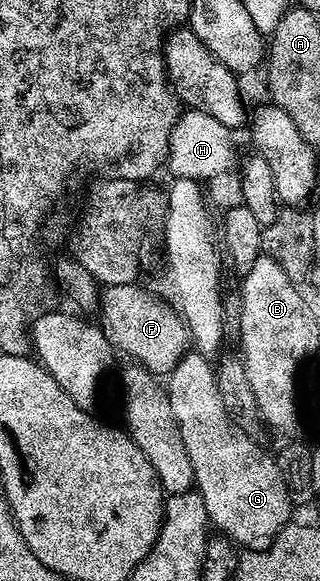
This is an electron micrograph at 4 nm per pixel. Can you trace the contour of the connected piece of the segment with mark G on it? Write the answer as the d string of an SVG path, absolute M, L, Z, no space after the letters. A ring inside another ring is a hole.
M189 352L169 371L167 393L171 412L175 412L187 456L191 456L195 489L203 496L210 523L238 547L262 550L284 526L290 525L287 484L279 476L276 457L268 454L256 437L246 434L224 407L217 387L217 371L214 363L209 362L206 355Z

